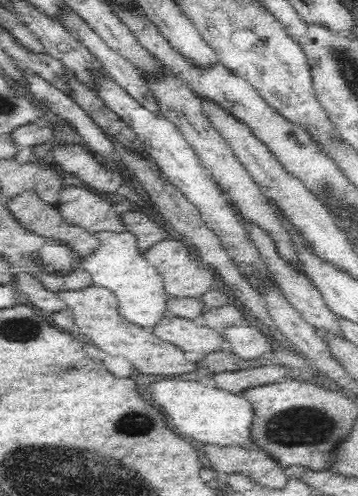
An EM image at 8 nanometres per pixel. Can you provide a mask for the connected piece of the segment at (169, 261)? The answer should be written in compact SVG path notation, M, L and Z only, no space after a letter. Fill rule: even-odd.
M162 240L146 251L146 259L162 273L166 291L172 297L201 297L216 286L216 270L201 260L194 244L187 240Z

